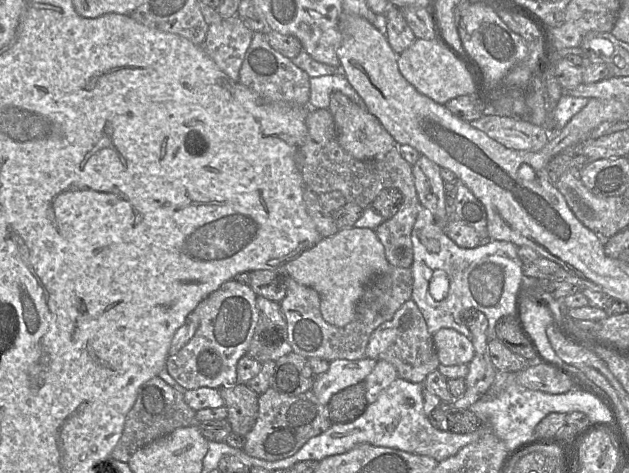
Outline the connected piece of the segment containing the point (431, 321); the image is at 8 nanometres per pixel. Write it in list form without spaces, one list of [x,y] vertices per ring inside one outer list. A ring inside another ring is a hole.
[[[420,203],[419,212],[414,224],[411,240],[413,245],[413,287],[411,300],[413,300],[422,313],[428,332],[433,335],[441,328],[451,328],[471,340],[470,330],[462,324],[462,312],[475,309],[481,311],[488,320],[486,331],[487,339],[495,340],[495,325],[504,317],[515,314],[517,307],[533,284],[533,279],[525,280],[522,271],[522,261],[517,255],[517,246],[511,242],[486,240],[472,249],[460,248],[445,233],[437,218]]]

